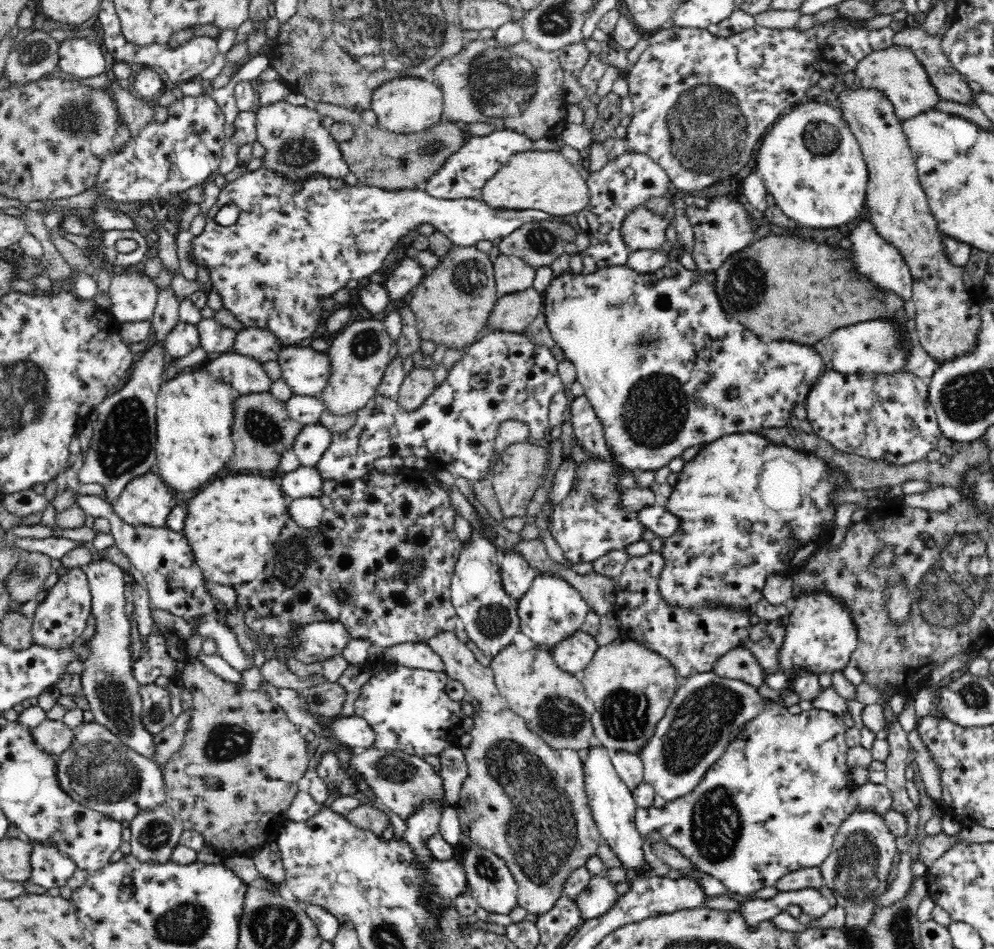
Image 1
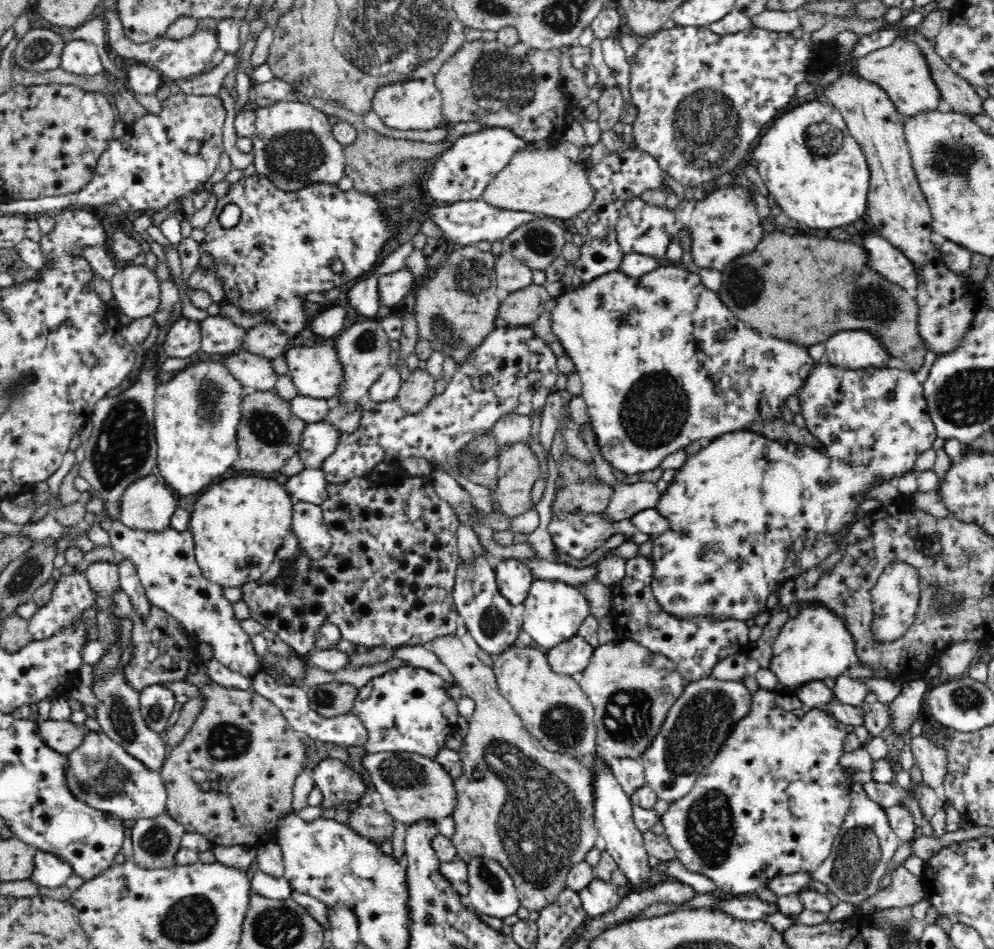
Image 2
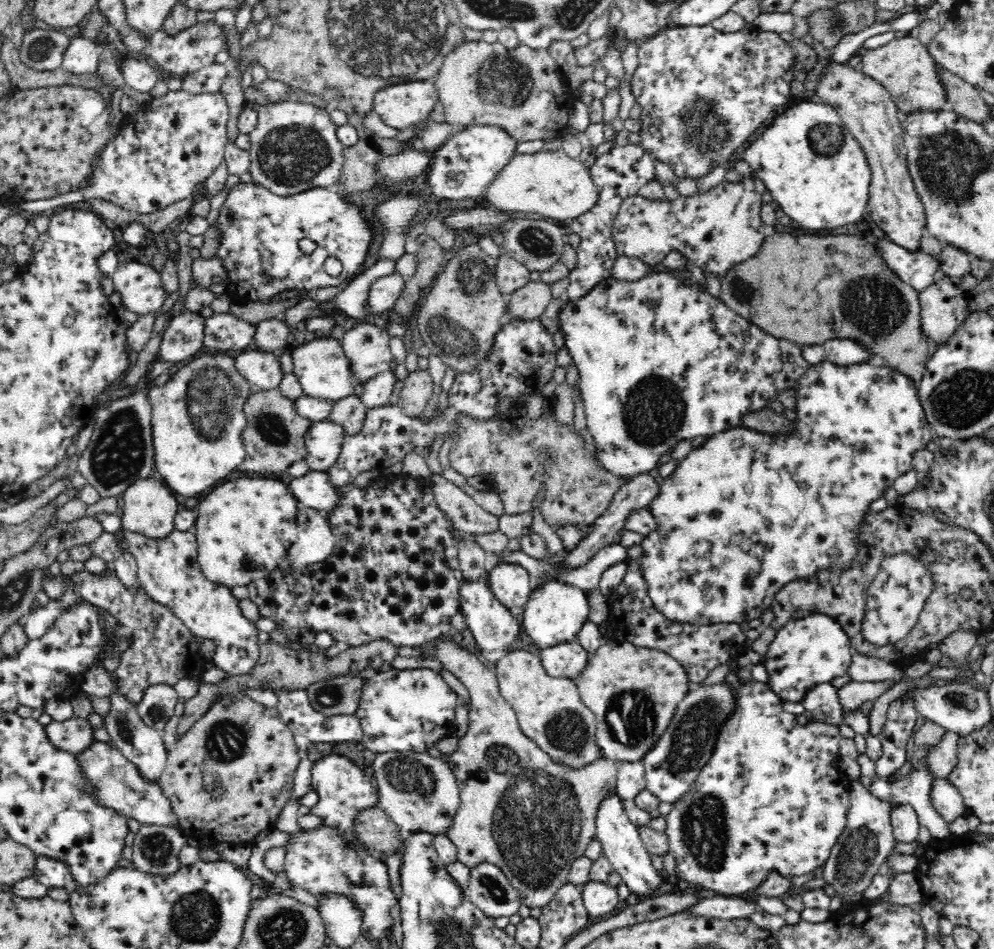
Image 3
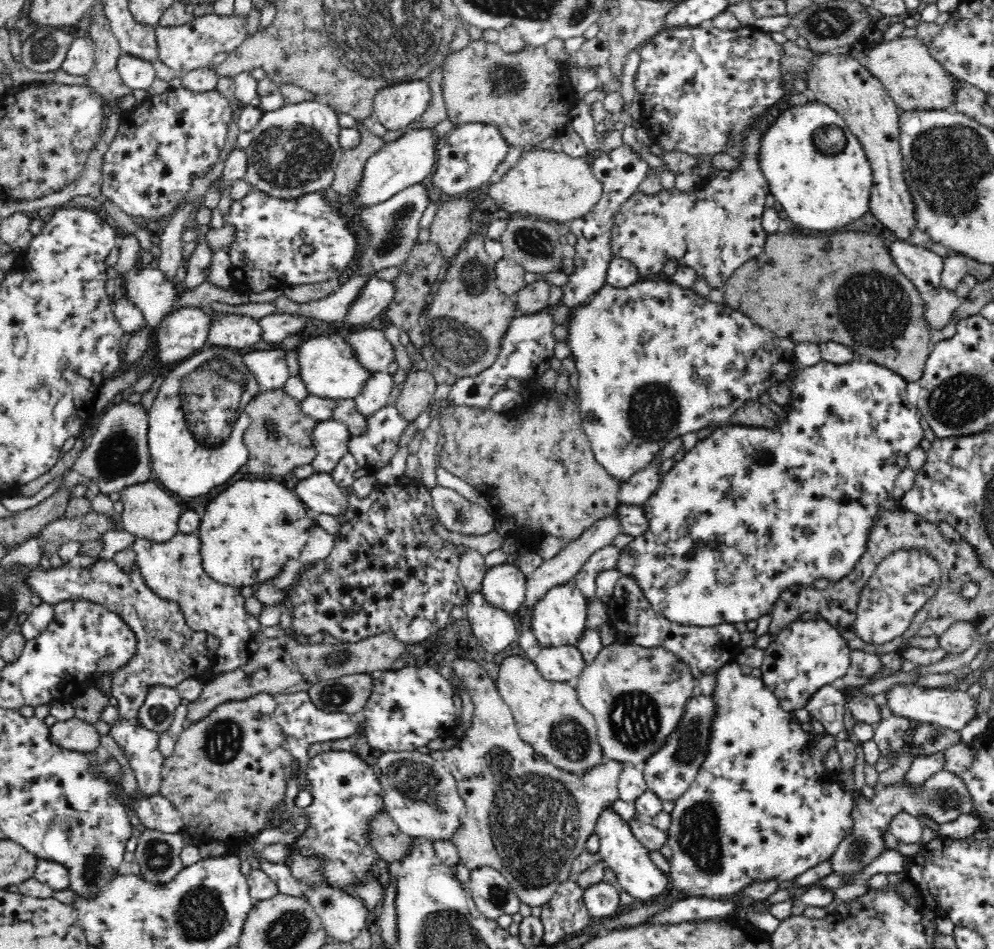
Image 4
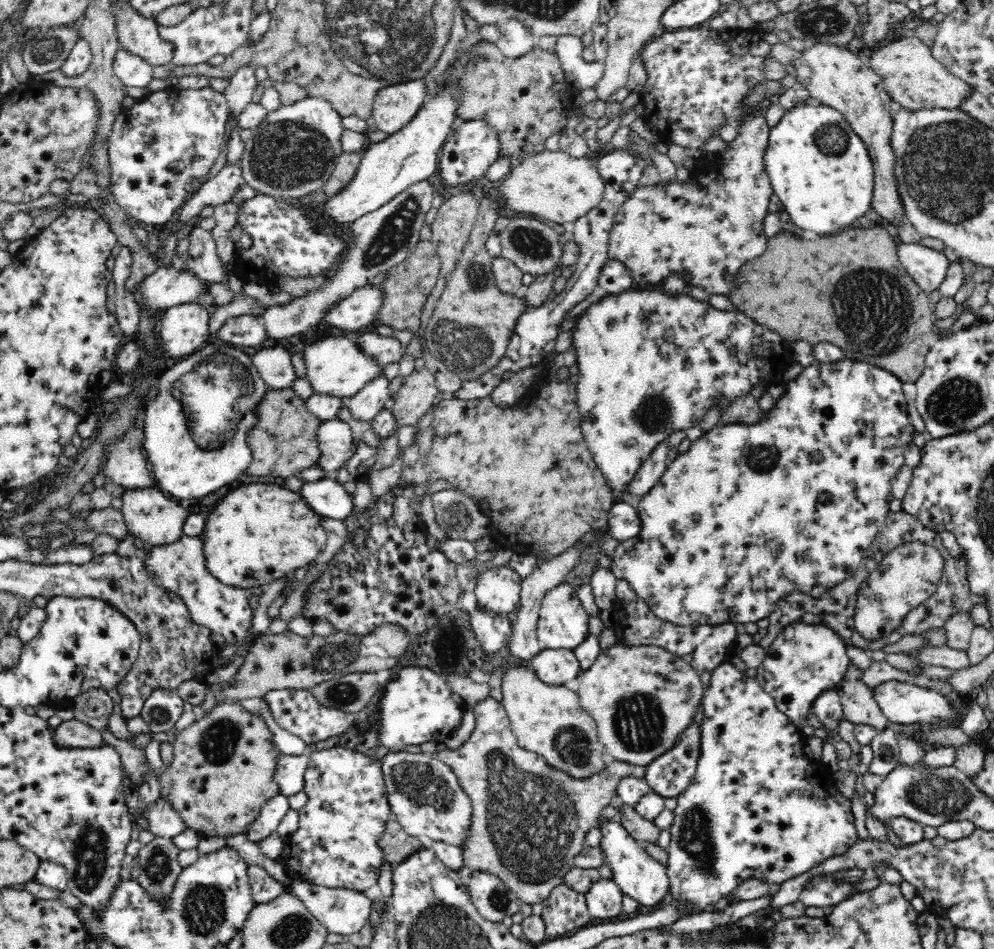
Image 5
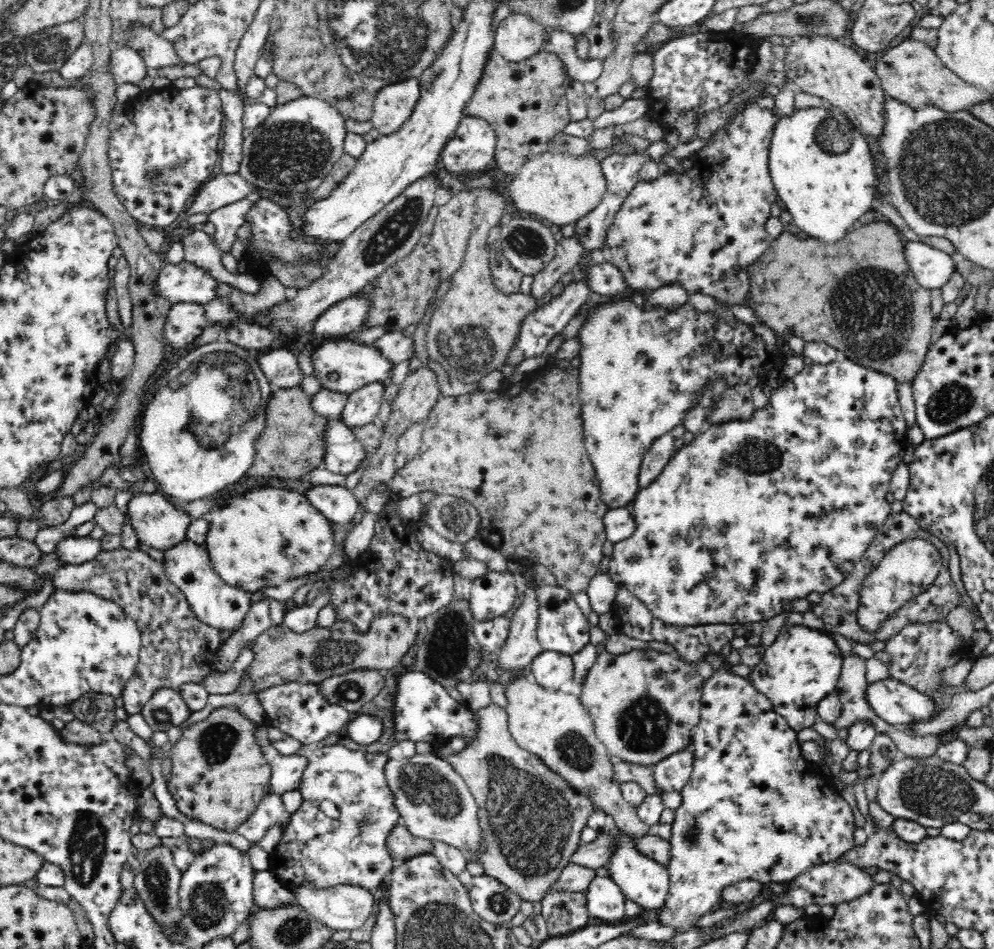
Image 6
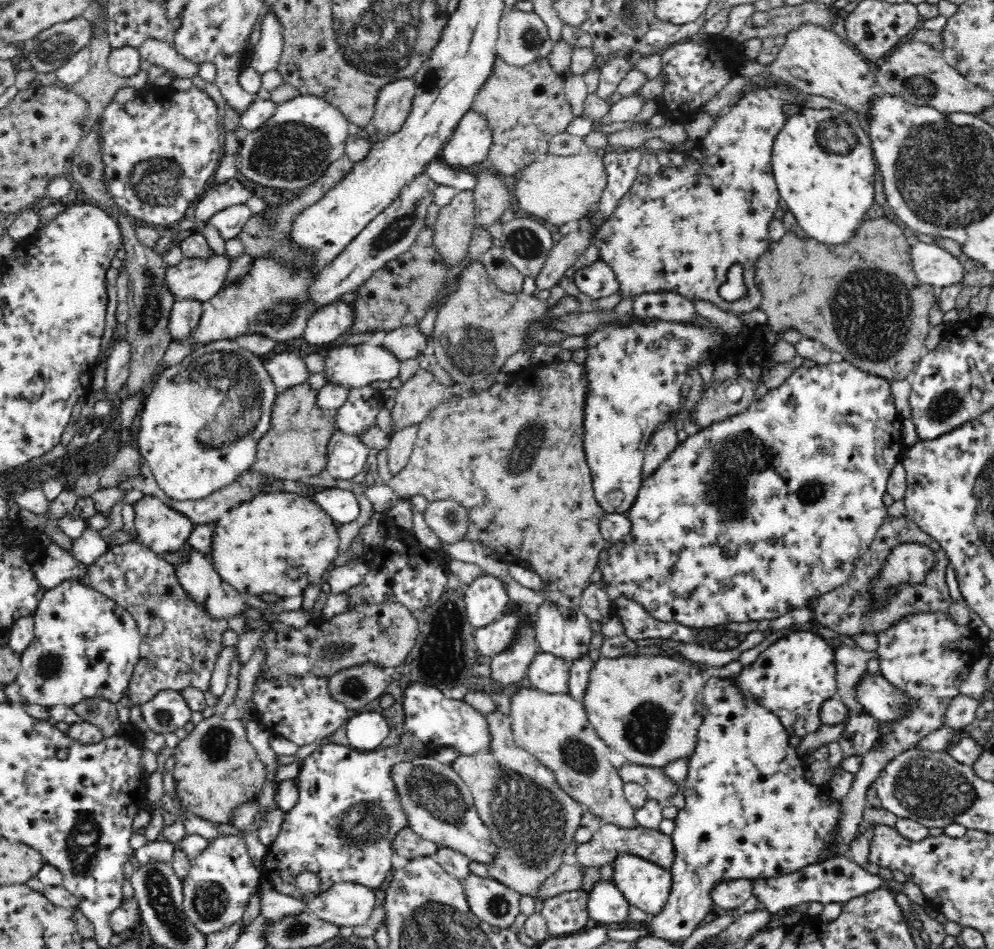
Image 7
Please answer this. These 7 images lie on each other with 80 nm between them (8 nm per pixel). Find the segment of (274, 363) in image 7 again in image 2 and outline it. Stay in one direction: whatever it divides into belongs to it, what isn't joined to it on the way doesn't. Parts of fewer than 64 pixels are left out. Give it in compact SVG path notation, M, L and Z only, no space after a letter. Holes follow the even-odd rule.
M245 350L223 356L226 369L234 375L247 391L266 391L275 388L280 376L273 368L272 360Z

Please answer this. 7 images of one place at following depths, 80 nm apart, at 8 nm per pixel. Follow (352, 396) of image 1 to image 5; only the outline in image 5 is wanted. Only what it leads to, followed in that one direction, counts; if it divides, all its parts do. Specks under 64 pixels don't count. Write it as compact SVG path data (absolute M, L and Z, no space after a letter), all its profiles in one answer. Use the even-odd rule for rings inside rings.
M376 333L362 334L358 340L360 349L380 365L386 367L388 364L398 363L404 356L407 355L397 334L393 337L381 336Z

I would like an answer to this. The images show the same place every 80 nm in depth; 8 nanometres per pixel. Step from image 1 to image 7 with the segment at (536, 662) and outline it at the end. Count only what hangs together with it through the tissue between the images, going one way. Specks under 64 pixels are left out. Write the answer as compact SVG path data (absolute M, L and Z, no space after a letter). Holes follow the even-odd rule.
M524 683L520 684L520 691L516 692L512 698L511 713L509 716L511 719L511 729L513 737L515 738L515 743L518 746L521 746L524 750L528 751L528 753L530 753L534 758L538 759L538 761L540 761L540 763L542 763L546 768L550 769L554 773L554 780L556 783L558 783L560 788L562 788L566 794L569 794L574 801L582 804L582 806L586 806L592 815L597 816L606 823L610 823L618 827L624 827L626 829L632 829L639 826L635 820L634 808L632 808L632 805L630 805L623 793L623 784L625 782L621 779L618 770L616 770L610 761L608 761L608 754L610 752L609 746L597 735L597 732L588 720L585 706L580 701L572 698L568 692L562 694L543 693L542 691L533 688L531 685Z

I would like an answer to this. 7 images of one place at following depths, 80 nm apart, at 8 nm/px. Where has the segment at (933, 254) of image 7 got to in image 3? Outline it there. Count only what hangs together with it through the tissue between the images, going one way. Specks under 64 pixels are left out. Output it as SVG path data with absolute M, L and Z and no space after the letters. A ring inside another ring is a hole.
M878 239L875 242L881 257L897 277L907 282L918 292L926 290L939 278L939 259L920 248L908 250L895 242Z

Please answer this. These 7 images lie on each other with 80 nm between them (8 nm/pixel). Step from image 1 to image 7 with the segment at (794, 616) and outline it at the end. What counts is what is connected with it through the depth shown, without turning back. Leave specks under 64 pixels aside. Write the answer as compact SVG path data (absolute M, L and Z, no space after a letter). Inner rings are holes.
M793 631L762 650L754 662L742 665L736 676L728 677L744 697L756 699L764 709L776 715L788 736L800 738L823 725L819 717L823 702L837 697L834 646L812 632Z

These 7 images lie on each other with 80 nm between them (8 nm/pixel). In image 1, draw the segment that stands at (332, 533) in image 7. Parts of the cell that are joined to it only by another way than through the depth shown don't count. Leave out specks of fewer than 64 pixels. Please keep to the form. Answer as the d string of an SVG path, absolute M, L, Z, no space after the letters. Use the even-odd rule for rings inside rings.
M246 474L246 476L224 476L220 480L214 480L210 486L206 486L200 494L196 494L188 502L183 533L207 581L233 587L250 582L266 568L266 560L278 540L278 534L281 534L288 519L291 518L284 497L277 476L270 480L268 476L262 478Z

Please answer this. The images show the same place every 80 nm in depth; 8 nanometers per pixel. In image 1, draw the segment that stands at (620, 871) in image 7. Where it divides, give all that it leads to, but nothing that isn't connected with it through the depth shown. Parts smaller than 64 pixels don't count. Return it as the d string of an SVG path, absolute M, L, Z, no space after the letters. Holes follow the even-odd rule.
M590 747L588 759L583 764L585 787L589 796L589 805L593 820L607 846L614 852L622 867L626 868L630 877L640 876L648 870L647 855L643 849L646 838L640 835L635 826L636 803L633 794L622 779L618 777L616 769L610 760L610 752L606 747Z

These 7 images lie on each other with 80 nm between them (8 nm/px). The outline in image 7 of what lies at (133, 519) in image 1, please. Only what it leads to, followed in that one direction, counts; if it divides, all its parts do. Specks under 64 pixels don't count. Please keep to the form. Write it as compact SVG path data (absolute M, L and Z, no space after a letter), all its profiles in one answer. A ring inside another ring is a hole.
M144 495L133 504L136 538L155 553L180 550L195 524L155 496Z

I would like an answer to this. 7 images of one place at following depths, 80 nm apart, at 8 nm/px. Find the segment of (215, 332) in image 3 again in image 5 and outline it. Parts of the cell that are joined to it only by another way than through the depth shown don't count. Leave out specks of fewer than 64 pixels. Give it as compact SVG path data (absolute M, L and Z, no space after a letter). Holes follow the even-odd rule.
M238 316L229 317L218 330L218 341L237 347L249 347L252 350L261 348L269 339L268 331L262 317Z

